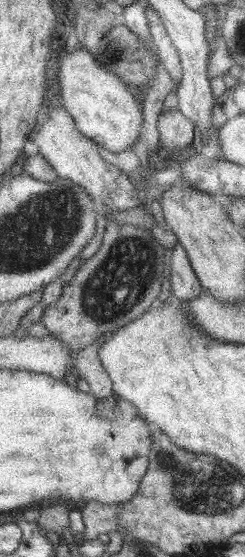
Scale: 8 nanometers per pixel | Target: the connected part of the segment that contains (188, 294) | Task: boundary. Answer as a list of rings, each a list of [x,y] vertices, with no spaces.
[[[175,242],[171,251],[169,283],[173,291],[173,300],[186,302],[193,299],[202,290],[185,250],[179,242]]]

